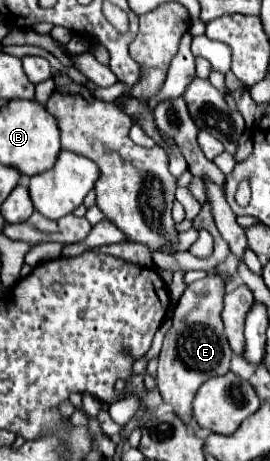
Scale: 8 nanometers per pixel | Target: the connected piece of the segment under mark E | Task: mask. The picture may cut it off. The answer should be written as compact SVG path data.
M208 275L184 291L184 295L178 301L178 307L174 311L174 323L172 329L166 333L164 347L160 351L160 365L158 365L158 389L166 403L170 403L178 417L184 423L190 423L192 413L192 399L196 395L196 389L210 377L224 375L230 369L230 357L232 349L224 337L222 331L222 297L224 287L230 279Z

